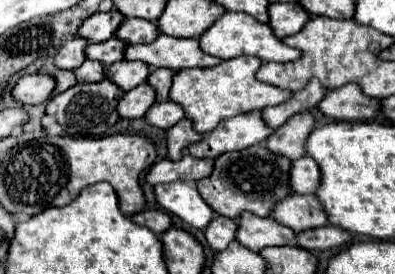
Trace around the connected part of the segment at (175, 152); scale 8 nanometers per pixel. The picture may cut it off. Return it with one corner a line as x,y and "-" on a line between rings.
184,117
182,121
178,121
178,125
174,125
172,129
168,129
166,135
166,143
168,143
168,159
170,161
178,161
182,155
182,149
188,147
190,143
200,141
202,135
194,131
192,121
188,117

